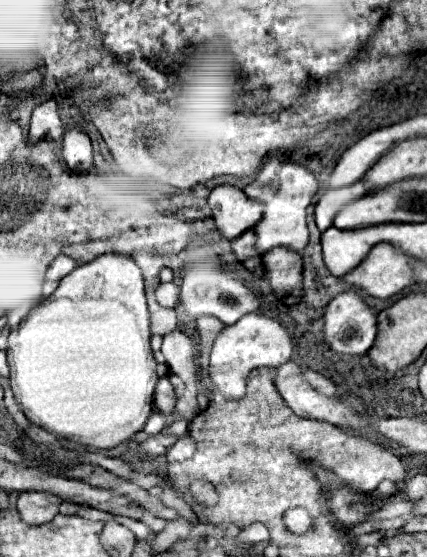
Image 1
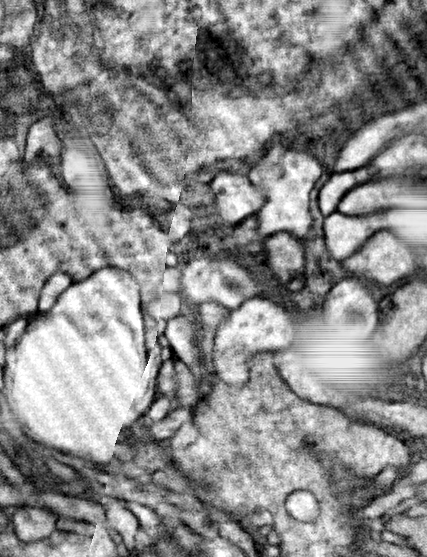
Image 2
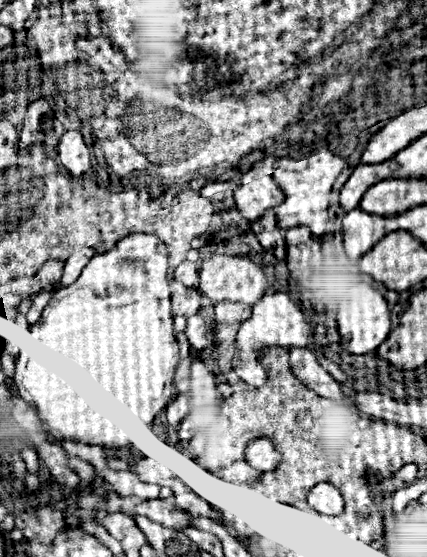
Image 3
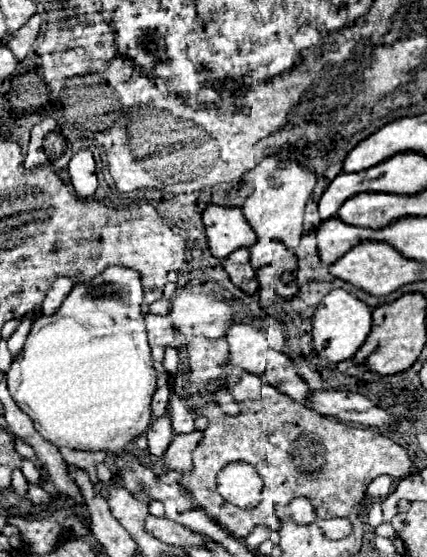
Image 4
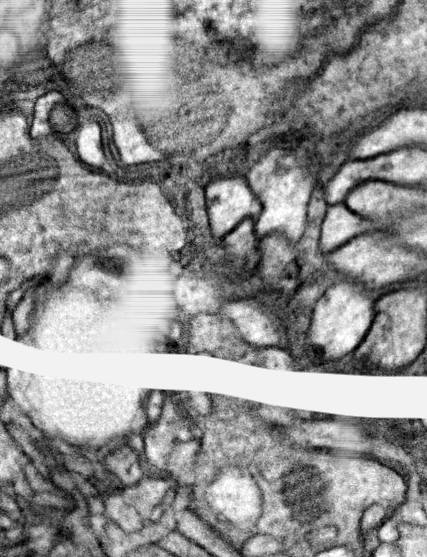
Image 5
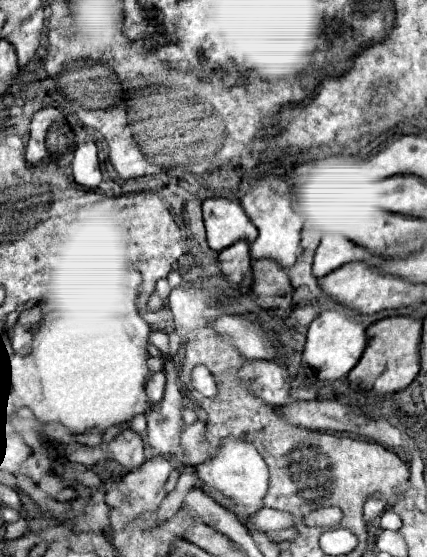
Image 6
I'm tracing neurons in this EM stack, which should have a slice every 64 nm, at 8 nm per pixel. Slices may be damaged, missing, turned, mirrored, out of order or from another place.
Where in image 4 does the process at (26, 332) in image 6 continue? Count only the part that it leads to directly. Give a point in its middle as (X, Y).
(16, 341)

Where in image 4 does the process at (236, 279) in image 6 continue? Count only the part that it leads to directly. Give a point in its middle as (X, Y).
(241, 273)

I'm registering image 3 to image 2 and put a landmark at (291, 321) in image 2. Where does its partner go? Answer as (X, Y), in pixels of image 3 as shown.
(309, 320)

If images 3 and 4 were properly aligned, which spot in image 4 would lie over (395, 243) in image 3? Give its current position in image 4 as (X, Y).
(374, 248)

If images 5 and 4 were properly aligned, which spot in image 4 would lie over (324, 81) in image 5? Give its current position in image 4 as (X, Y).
(320, 93)

